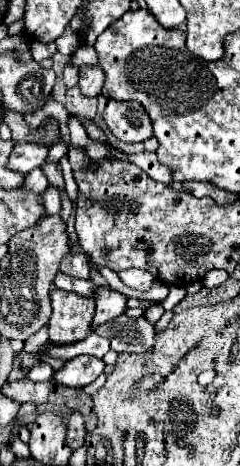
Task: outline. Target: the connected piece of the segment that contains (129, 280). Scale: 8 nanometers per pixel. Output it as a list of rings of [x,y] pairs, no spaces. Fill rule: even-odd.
[[[139,268],[121,270],[121,272],[119,272],[119,278],[121,278],[121,282],[123,282],[125,286],[129,286],[129,288],[133,288],[133,290],[141,290],[141,292],[149,290],[151,284],[153,284],[153,276],[151,276],[149,272],[145,272],[145,270],[139,270]]]

